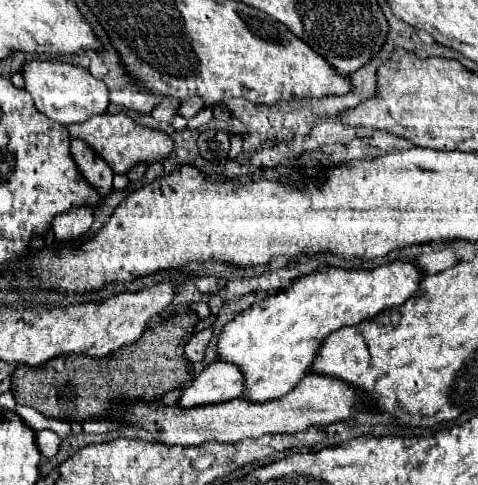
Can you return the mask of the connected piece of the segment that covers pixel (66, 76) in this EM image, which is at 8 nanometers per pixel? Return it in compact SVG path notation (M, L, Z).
M30 61L24 65L26 91L32 95L40 113L58 121L62 125L72 125L78 121L88 121L92 115L104 115L110 105L108 87L94 79L88 69L68 65L68 63L50 63L50 61Z

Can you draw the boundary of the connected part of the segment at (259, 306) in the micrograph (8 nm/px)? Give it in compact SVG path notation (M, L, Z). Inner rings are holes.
M394 261L388 265L376 267L372 271L330 267L328 271L318 271L318 273L300 277L290 287L254 303L246 311L238 313L232 321L228 321L222 329L222 333L218 335L216 355L220 361L238 365L238 369L242 371L242 375L244 375L242 397L244 399L248 399L252 403L264 403L264 401L284 397L310 371L316 351L320 349L322 341L330 333L342 329L342 327L348 327L348 325L358 325L358 321L370 319L384 309L392 309L394 305L402 305L402 301L410 299L412 293L416 293L420 277L422 277L422 271L418 267L414 267L412 261Z

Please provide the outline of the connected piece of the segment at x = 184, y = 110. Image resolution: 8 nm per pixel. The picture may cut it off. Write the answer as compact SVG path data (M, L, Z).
M190 99L190 101L178 101L178 115L182 115L184 119L194 117L198 111L202 109L202 99Z

